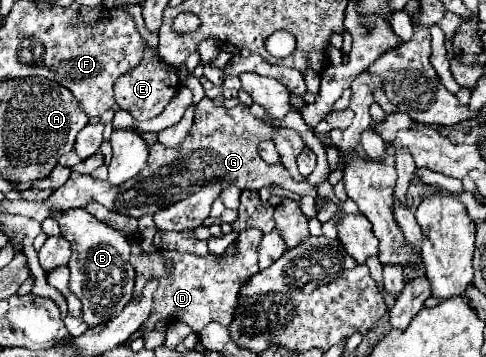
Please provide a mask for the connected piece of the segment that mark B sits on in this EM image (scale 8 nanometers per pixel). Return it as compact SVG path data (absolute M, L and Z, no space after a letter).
M81 208L69 212L53 212L51 218L57 220L61 236L69 240L73 250L73 256L69 260L69 290L83 304L83 320L89 328L113 320L113 316L117 316L117 312L121 312L121 308L125 308L125 304L133 296L135 270L127 262L131 252L127 238Z

